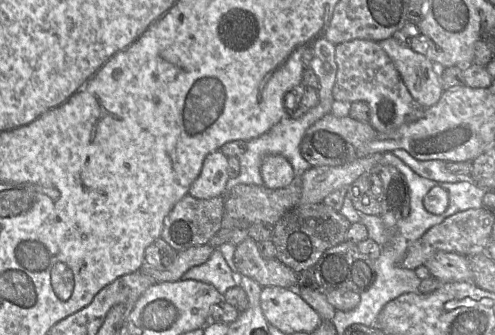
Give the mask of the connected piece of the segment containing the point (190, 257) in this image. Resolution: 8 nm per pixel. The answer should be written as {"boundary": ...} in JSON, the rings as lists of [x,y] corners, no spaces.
{"boundary":[[[208,244],[192,247],[185,251],[178,252],[174,262],[166,270],[157,270],[144,264],[137,272],[153,277],[157,283],[178,281],[189,269],[205,263],[213,251],[214,248]]]}

